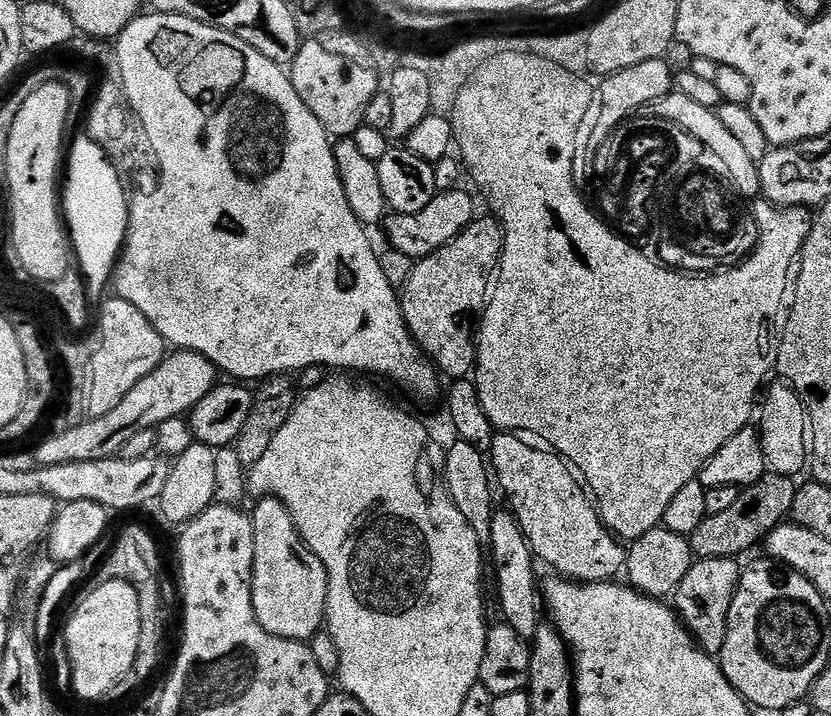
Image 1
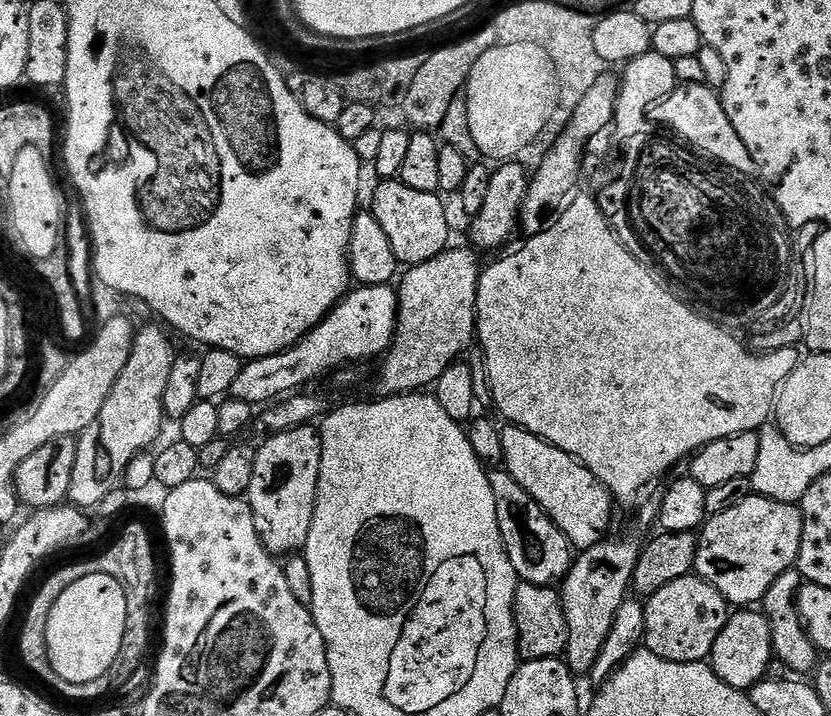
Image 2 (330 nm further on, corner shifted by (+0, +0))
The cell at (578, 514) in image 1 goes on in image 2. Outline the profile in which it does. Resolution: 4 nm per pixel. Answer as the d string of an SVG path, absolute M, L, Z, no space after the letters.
M505 427L500 437L503 470L530 494L532 502L553 520L573 549L593 548L606 539L608 527L612 524L614 497L605 484L598 482L598 478L594 478L586 466L566 454L566 450L558 450L558 446L530 434L525 428Z

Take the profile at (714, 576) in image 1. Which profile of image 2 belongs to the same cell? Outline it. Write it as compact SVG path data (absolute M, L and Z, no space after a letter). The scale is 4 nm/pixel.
M689 574L678 578L678 582L662 586L662 590L647 597L644 613L646 630L643 647L670 662L699 664L711 657L714 642L718 642L718 634L722 634L728 621L730 605L722 598L722 594L718 594L718 590L714 590L714 586L695 574Z

